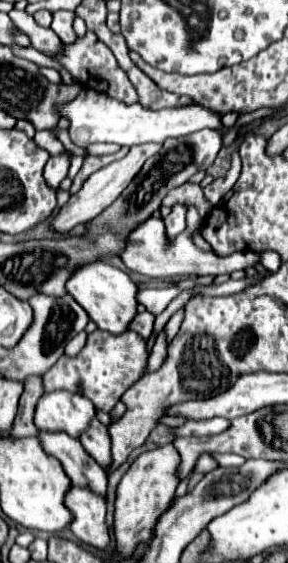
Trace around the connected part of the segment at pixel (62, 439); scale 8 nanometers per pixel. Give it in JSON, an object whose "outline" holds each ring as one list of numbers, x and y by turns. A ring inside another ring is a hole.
{"outline":[[39,432,41,444,45,448,45,452,49,452,51,456,55,456,67,476,71,478,71,482,79,488,87,488,95,494,101,494,103,498,107,496,107,476,105,470,85,452,85,448,81,446,81,442,65,436,65,434,43,434]]}

